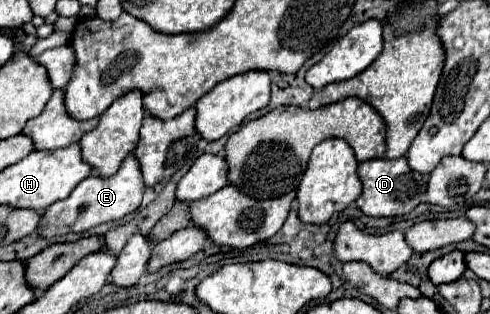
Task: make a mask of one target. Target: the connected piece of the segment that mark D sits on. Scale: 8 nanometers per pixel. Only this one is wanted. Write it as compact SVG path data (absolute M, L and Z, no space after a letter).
M405 157L399 159L369 159L359 163L359 177L363 181L363 193L357 199L359 209L369 217L395 217L413 211L419 203L425 201L427 181L421 173L413 171Z

